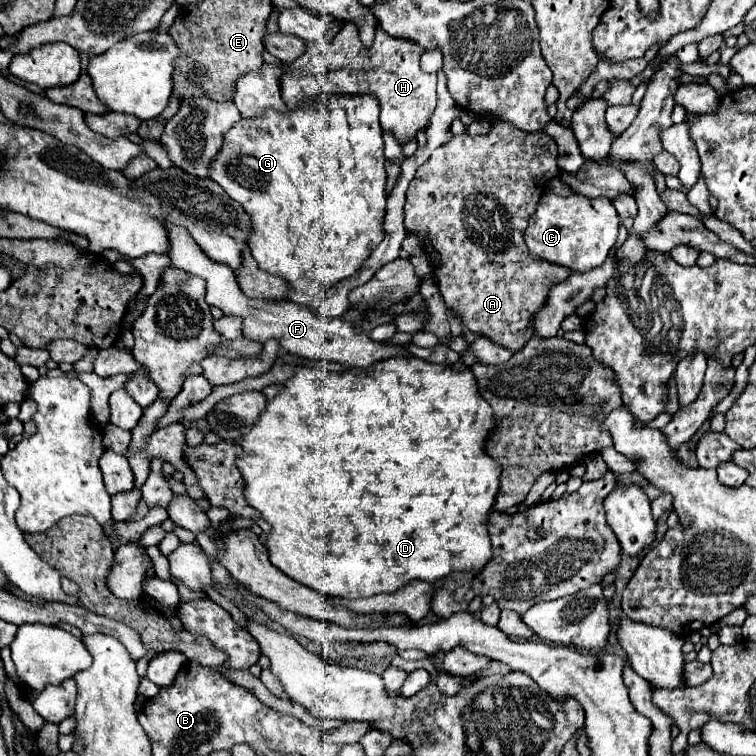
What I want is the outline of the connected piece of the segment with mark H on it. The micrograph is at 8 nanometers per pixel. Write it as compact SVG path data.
M341 23L339 33L325 49L311 49L311 43L307 43L305 53L287 65L281 77L281 97L289 109L295 109L299 103L313 101L321 95L373 93L381 105L381 127L393 131L395 137L405 143L429 123L437 101L437 75L421 69L419 59L423 53L425 49L417 47L417 43L409 43L409 39L391 39L391 35L381 31L381 25L377 25L373 47L365 47L357 29L351 23Z

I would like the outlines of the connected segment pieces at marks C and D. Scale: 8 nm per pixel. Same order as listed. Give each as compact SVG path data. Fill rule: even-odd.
M577 193L567 197L543 195L537 211L529 217L525 243L533 257L537 255L539 259L565 265L573 271L589 271L607 259L609 249L615 245L617 231L619 215L609 199L585 199Z
M391 357L381 363L373 363L369 369L345 369L343 373L325 371L321 367L297 367L275 399L267 401L265 411L257 417L251 431L243 435L243 455L237 457L237 469L241 469L245 481L247 503L261 513L271 525L265 539L265 549L271 563L303 585L311 589L345 599L373 597L379 593L393 593L413 579L437 581L451 571L481 569L491 559L491 541L487 533L487 515L493 507L495 493L499 489L499 465L485 453L485 437L493 427L493 409L479 395L475 377L465 363L457 365L435 365L423 359Z

